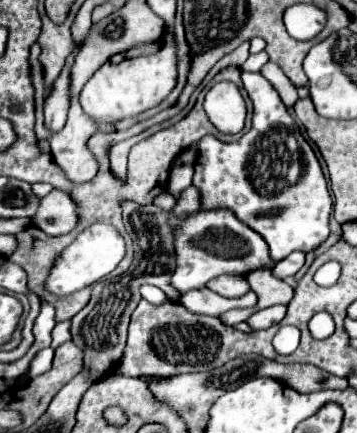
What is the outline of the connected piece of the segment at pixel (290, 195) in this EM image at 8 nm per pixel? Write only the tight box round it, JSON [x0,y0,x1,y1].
[193,73,331,263]

